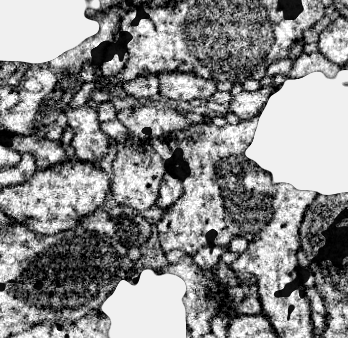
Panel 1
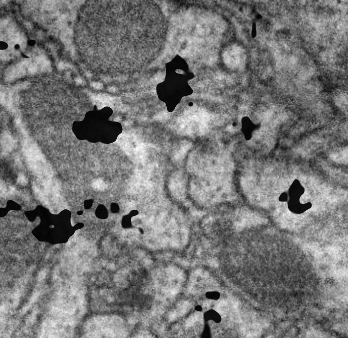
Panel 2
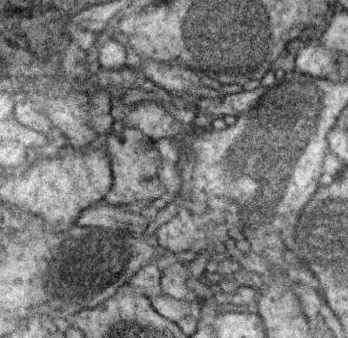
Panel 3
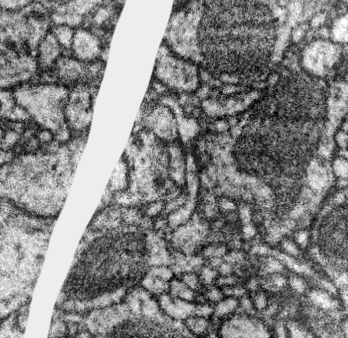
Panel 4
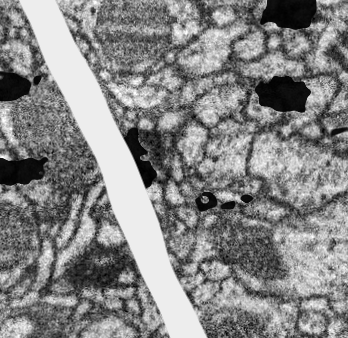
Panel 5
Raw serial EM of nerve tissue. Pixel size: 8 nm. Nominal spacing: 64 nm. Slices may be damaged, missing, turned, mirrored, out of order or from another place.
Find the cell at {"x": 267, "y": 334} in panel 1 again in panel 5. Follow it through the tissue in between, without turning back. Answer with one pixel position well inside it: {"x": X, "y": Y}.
{"x": 108, "y": 337}

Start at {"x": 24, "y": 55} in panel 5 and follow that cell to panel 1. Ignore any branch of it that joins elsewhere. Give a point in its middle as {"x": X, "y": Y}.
{"x": 309, "y": 66}

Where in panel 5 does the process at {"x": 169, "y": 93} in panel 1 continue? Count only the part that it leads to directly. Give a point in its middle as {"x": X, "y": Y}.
{"x": 209, "y": 51}

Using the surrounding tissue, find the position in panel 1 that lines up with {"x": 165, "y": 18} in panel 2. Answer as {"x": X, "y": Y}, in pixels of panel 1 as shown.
{"x": 182, "y": 18}

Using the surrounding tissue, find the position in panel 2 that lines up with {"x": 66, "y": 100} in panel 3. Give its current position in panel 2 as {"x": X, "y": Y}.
{"x": 281, "y": 100}

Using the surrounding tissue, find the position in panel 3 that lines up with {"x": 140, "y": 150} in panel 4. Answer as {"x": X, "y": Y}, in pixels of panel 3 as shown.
{"x": 124, "y": 146}

